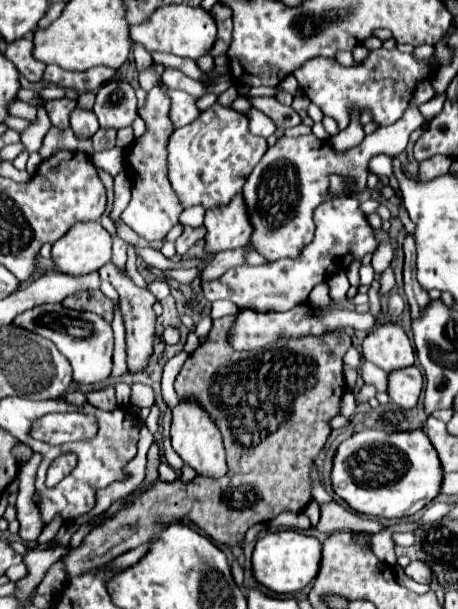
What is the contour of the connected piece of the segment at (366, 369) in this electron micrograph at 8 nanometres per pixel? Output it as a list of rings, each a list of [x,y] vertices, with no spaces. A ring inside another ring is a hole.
[[[365,362],[361,366],[361,378],[365,380],[365,384],[371,384],[377,388],[377,392],[387,392],[387,374],[381,372],[379,368],[371,366],[369,362]]]

